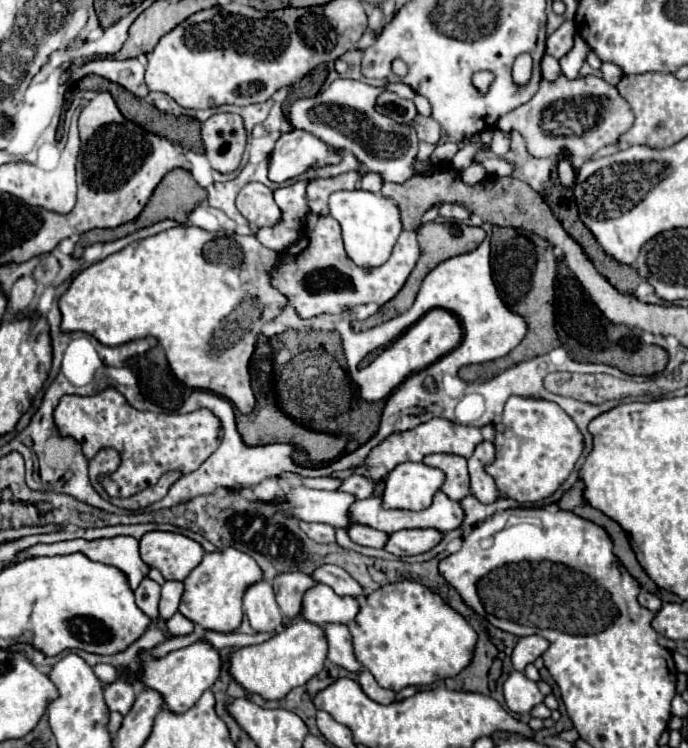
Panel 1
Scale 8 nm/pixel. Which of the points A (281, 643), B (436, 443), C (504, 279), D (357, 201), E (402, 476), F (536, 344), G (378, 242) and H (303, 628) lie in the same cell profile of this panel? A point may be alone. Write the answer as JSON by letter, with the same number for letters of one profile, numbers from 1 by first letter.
{"A":1,"B":2,"C":3,"D":4,"E":5,"F":3,"G":4,"H":1}

